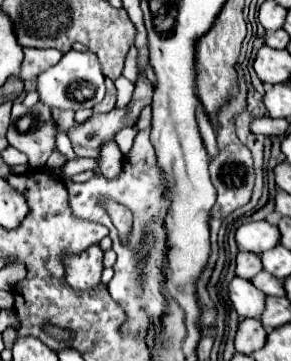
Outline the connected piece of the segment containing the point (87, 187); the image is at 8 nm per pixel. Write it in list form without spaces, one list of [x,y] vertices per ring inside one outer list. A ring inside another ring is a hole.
[[[149,129],[137,133],[133,149],[123,159],[123,171],[117,179],[107,181],[103,175],[95,175],[91,181],[85,183],[73,183],[65,181],[65,187],[69,191],[69,203],[77,217],[97,221],[105,227],[109,227],[109,237],[113,239],[113,251],[117,253],[117,261],[113,265],[113,279],[109,281],[109,293],[111,297],[121,305],[121,309],[127,313],[127,323],[123,325],[123,331],[145,331],[147,343],[151,345],[153,333],[157,331],[157,323],[161,321],[161,315],[165,313],[165,297],[161,293],[163,273],[161,265],[165,263],[165,229],[163,229],[163,217],[165,217],[165,199],[163,199],[163,183],[161,183],[161,171],[157,167],[155,151],[149,141]],[[101,199],[113,199],[117,203],[123,203],[133,213],[133,231],[129,235],[129,245],[121,245],[115,225],[111,223],[105,207],[101,205]]]

